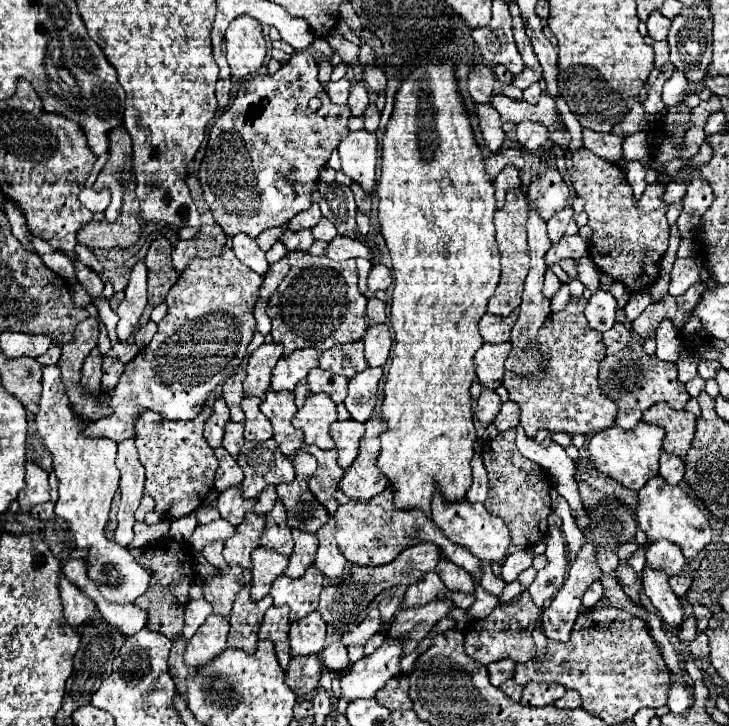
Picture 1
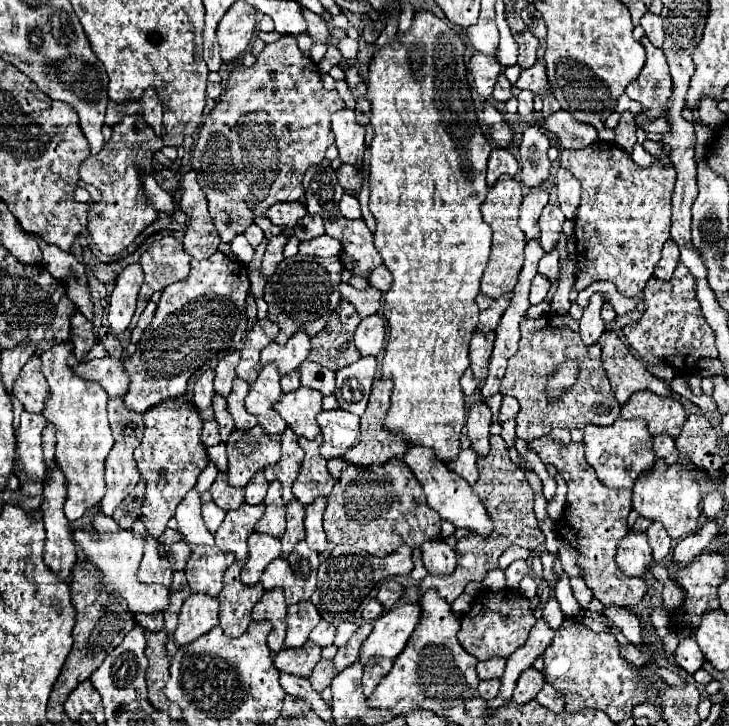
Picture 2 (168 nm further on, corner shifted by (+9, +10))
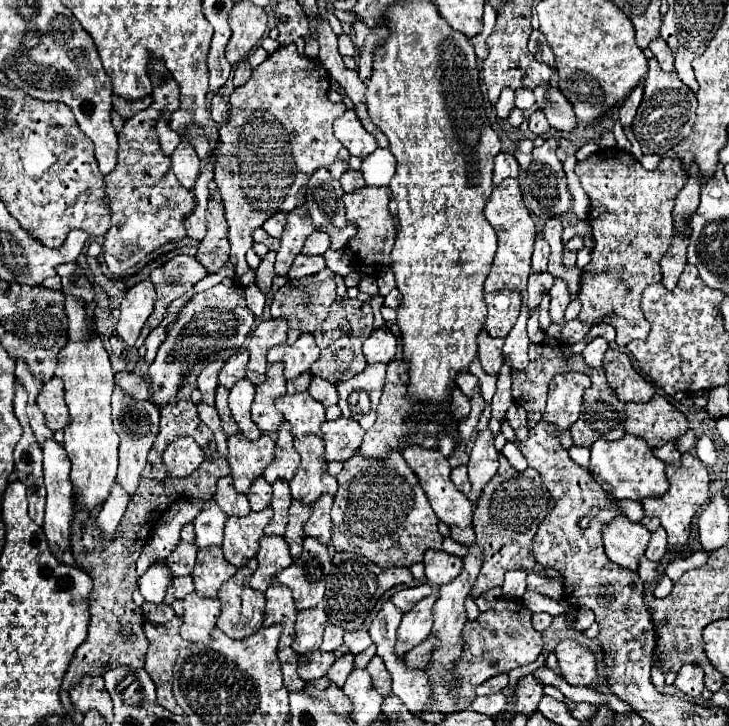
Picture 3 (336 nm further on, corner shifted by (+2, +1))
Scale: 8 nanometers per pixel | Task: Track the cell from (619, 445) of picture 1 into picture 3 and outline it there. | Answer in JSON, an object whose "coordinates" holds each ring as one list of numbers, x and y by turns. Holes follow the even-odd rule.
{"coordinates":[[626,433,618,441,596,441,590,451,592,451,590,459,592,477,602,479,602,483,608,483,616,499,642,501,644,497,658,497,668,491,668,479,664,473,666,463,658,461,652,455,652,449,646,445,646,441]]}

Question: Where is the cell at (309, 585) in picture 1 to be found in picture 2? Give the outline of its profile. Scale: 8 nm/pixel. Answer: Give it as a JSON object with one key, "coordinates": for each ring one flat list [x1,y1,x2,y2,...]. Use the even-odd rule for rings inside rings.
{"coordinates":[[299,542,287,558,277,558,265,568,261,584,265,590,271,590,275,586,283,588,287,606,291,606,311,598,317,586,317,568,317,552,309,550,305,542]]}

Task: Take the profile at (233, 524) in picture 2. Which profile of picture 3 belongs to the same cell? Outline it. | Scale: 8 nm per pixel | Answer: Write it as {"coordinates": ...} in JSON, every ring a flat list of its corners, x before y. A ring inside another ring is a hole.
{"coordinates":[[272,509,250,511,246,517,230,517,224,525,224,557,234,565,240,567,248,559,256,557,258,541,264,535,264,527,272,517]]}

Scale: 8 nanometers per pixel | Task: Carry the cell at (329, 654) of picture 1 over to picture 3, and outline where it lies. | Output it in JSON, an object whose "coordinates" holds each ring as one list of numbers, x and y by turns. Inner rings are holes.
{"coordinates":[[328,625,326,631,324,631,324,641,322,641,322,647,320,649,322,651,336,651,344,643,342,635,344,635,344,629,342,627]]}

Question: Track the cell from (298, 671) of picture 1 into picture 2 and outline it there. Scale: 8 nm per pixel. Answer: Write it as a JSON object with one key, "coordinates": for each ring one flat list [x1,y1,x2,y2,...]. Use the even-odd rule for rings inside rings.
{"coordinates":[[309,640,301,648,283,648,275,656,275,666,279,672,309,678,311,670,319,660,321,660,321,648]]}

